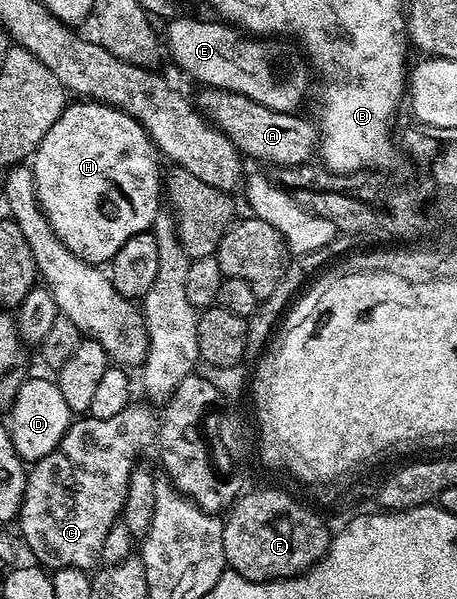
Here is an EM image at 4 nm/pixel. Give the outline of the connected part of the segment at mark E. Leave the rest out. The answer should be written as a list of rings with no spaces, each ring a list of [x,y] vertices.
[[[183,16],[171,19],[167,23],[167,57],[169,54],[178,69],[185,70],[194,81],[201,82],[201,87],[229,90],[271,110],[296,114],[308,94],[310,66],[303,53],[287,41],[249,36],[223,21],[215,21],[199,22],[196,18]]]

